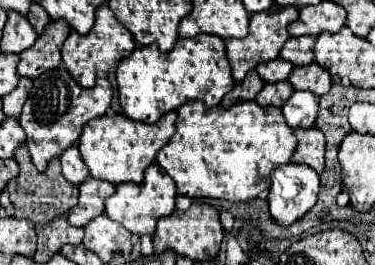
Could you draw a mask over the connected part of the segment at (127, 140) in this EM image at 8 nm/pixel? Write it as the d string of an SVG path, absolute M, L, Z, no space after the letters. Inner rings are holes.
M170 111L168 115L160 117L160 121L156 123L132 121L122 113L102 115L84 125L82 135L78 139L78 149L92 177L106 179L114 185L126 183L126 181L142 183L144 169L154 163L158 151L174 135L174 121L176 121L176 111Z

